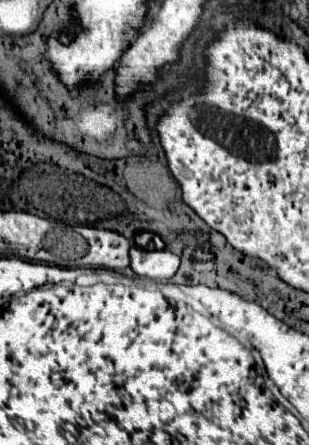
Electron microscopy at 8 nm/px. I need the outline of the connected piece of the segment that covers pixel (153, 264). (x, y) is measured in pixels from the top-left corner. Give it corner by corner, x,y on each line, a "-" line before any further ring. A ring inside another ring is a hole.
133,245
129,251
129,259
131,259
131,263
129,263
131,269
139,277
153,279
153,281
167,281
179,269
179,257
167,249
147,251
147,249

